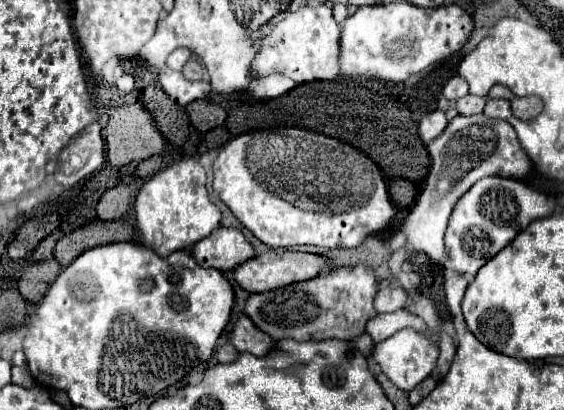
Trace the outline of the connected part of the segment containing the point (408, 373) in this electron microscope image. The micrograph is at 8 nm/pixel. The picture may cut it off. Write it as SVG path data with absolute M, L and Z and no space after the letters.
M405 328L405 330L399 330L397 334L393 334L391 338L379 342L373 346L373 352L371 356L379 362L381 370L387 374L387 378L401 390L413 390L421 380L425 380L431 370L435 368L435 362L437 362L437 356L439 356L439 350L431 344L431 340L411 328Z

